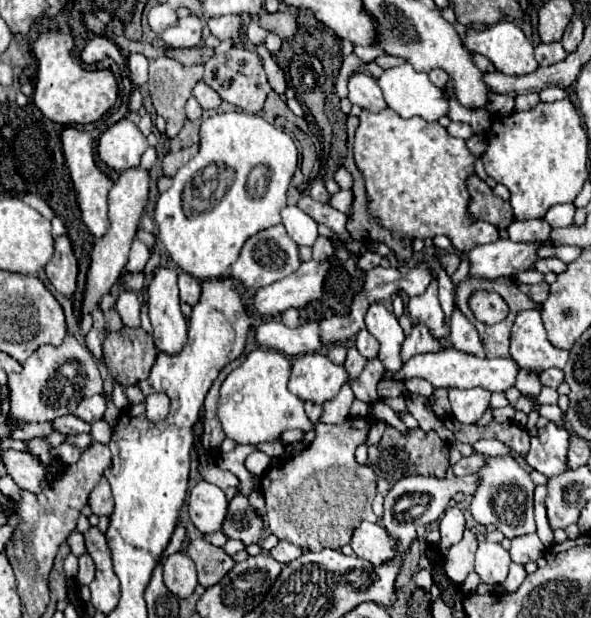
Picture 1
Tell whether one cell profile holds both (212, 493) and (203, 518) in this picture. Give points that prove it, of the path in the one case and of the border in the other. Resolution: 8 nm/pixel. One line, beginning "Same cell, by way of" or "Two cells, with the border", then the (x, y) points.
Same cell, by way of (212, 507)

